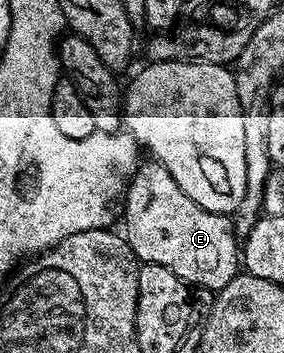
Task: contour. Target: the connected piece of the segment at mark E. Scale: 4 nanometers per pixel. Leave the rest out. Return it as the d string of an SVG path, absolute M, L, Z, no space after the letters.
M146 158L139 163L127 183L125 200L124 235L142 264L164 266L186 284L207 288L211 294L239 275L240 240L234 234L231 217L196 206L160 161Z

